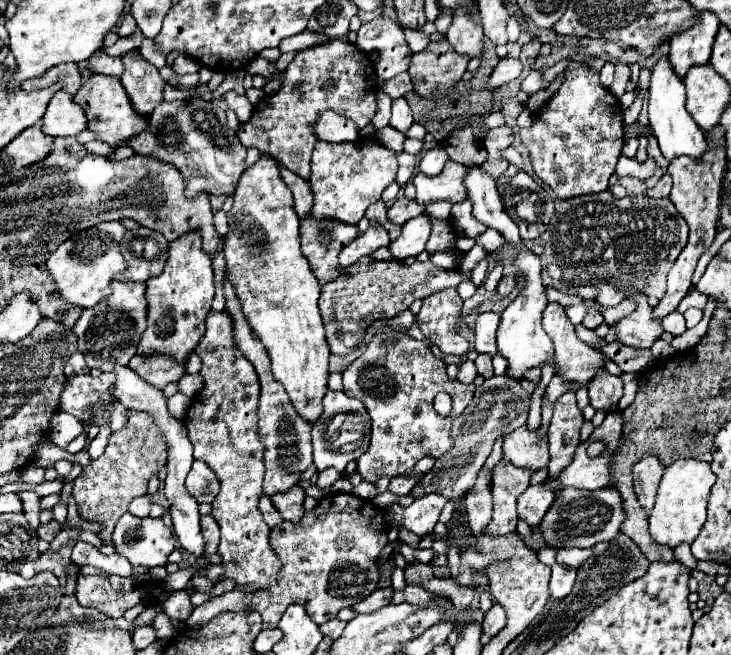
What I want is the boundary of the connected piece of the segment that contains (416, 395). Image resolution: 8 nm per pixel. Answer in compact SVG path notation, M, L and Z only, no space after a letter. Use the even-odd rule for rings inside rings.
M380 328L364 354L344 372L344 392L362 400L372 418L370 448L358 458L358 474L366 482L376 482L382 476L406 476L424 456L444 456L444 452L452 446L452 420L464 412L476 390L474 384L448 380L444 362L430 352L426 342L400 336L396 346L384 346L384 332L388 332L388 328ZM438 392L448 392L454 400L450 418L438 416L432 406Z

